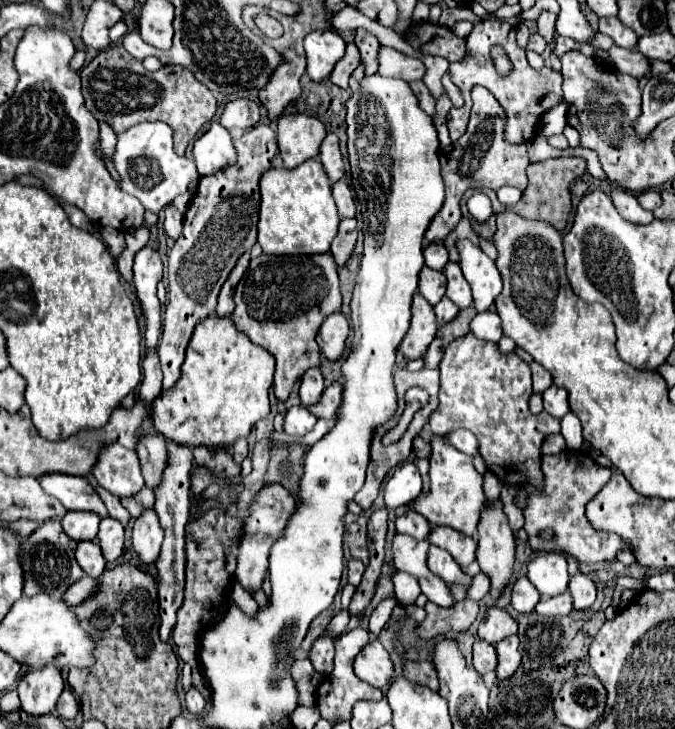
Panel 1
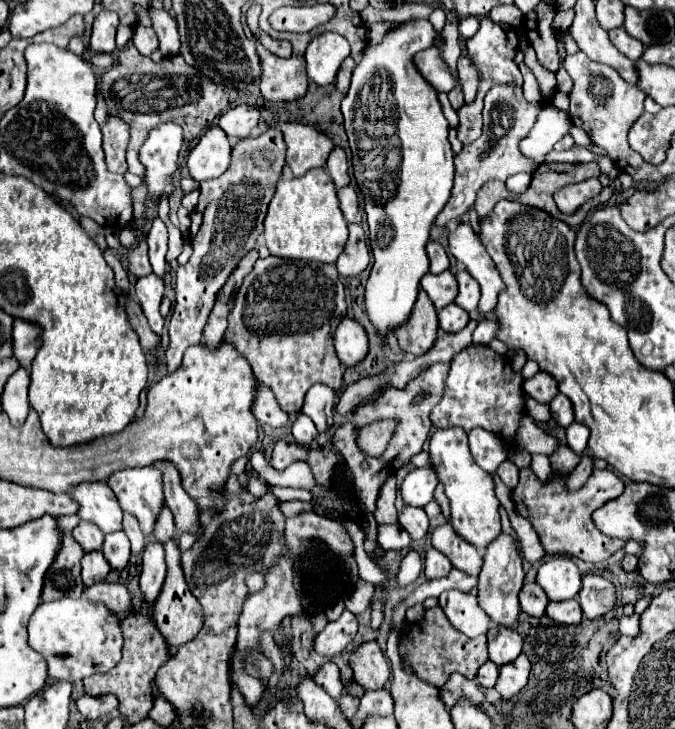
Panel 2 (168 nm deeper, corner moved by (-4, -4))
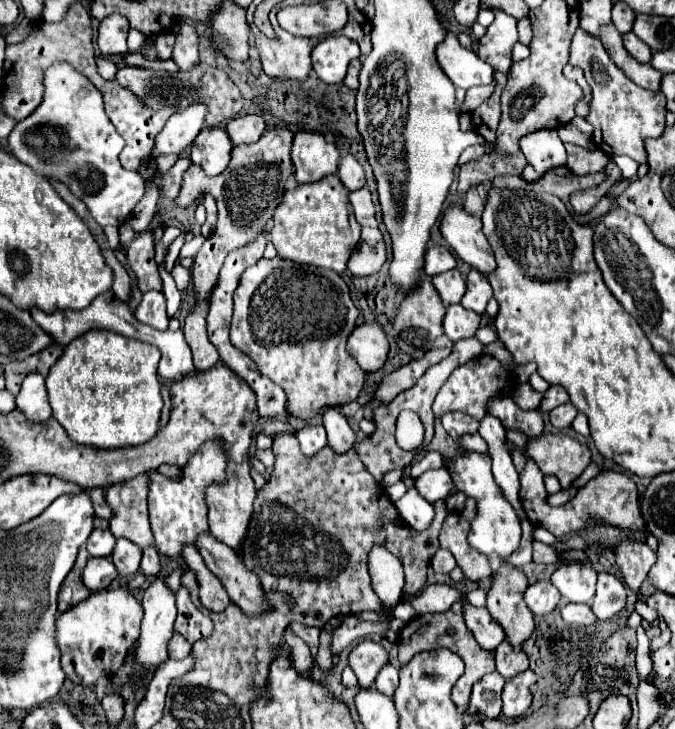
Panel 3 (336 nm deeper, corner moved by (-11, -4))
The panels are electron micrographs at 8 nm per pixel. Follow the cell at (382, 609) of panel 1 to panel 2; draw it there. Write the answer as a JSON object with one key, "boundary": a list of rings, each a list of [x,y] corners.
{"boundary":[[[376,641],[362,643],[348,663],[354,671],[354,681],[364,689],[382,689],[390,677],[390,665]]]}

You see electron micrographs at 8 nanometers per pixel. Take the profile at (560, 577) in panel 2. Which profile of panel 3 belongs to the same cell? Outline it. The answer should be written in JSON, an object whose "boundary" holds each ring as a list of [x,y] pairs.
{"boundary":[[[581,561],[563,563],[551,575],[551,583],[559,589],[565,603],[591,603],[597,571]]]}

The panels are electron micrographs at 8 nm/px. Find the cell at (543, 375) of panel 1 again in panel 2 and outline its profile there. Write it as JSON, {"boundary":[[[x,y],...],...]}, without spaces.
{"boundary":[[[540,371],[532,379],[524,381],[524,391],[530,397],[534,397],[538,403],[550,403],[558,395],[558,385],[556,385],[554,377]]]}

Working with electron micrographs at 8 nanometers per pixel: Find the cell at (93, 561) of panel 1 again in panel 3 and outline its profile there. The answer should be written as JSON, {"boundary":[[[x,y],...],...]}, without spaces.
{"boundary":[[[89,557],[87,567],[83,571],[83,583],[91,591],[101,591],[109,587],[109,583],[117,577],[117,569],[107,557]]]}

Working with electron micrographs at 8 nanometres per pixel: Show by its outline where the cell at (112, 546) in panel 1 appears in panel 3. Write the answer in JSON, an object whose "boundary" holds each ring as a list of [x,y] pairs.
{"boundary":[[[119,537],[117,545],[113,549],[111,561],[115,563],[119,575],[131,575],[139,571],[139,561],[141,561],[141,547],[137,547],[135,543]]]}

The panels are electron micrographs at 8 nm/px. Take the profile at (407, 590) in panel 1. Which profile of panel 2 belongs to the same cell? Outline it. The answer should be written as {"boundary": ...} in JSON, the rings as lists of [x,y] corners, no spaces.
{"boundary":[[[430,549],[426,553],[426,561],[424,561],[424,573],[426,573],[426,579],[432,581],[432,579],[438,579],[438,577],[446,577],[450,573],[450,561],[446,555],[442,555],[440,551],[436,549]]]}

